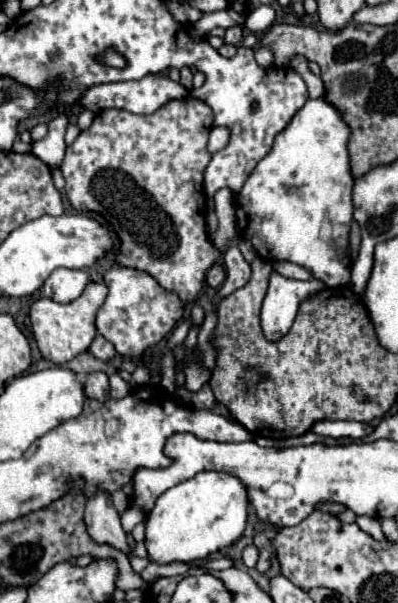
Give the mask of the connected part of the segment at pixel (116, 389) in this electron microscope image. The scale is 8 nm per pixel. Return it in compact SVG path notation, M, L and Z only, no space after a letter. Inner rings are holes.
M110 374L110 398L118 400L130 394L130 386L120 378L120 374Z

